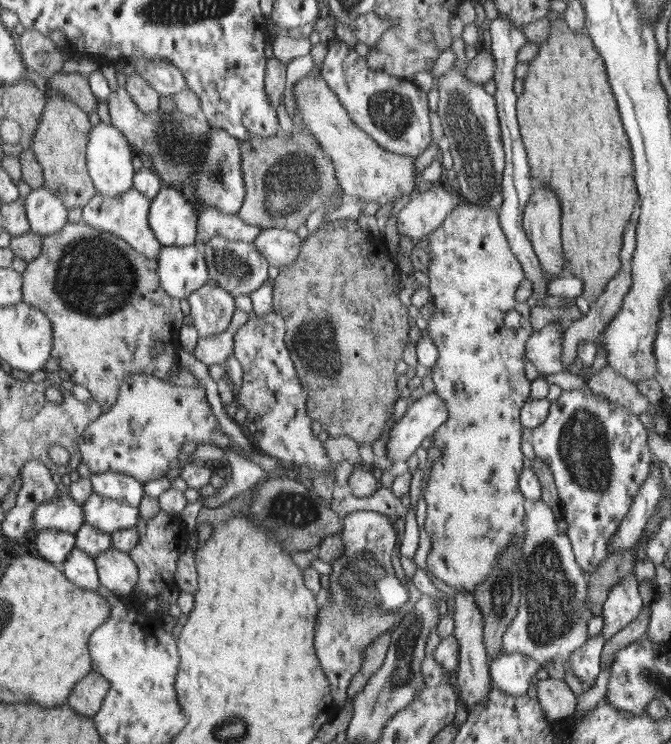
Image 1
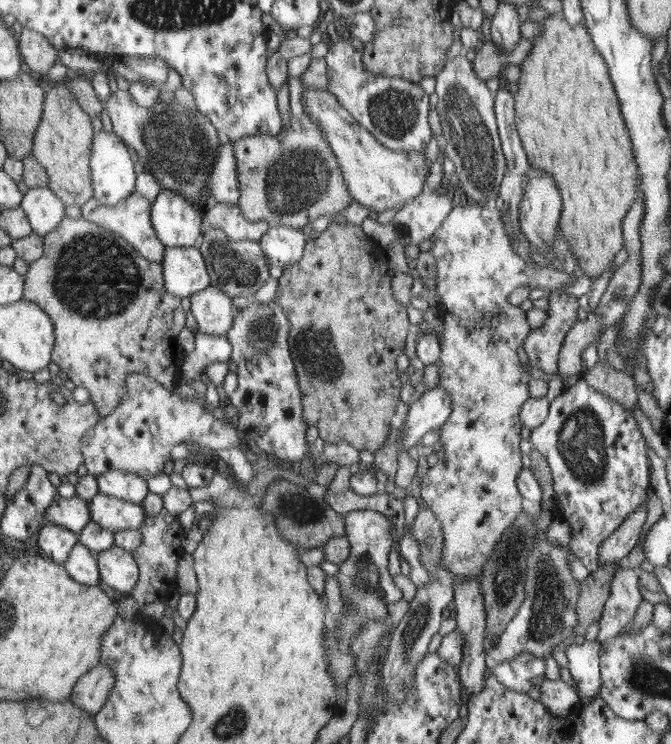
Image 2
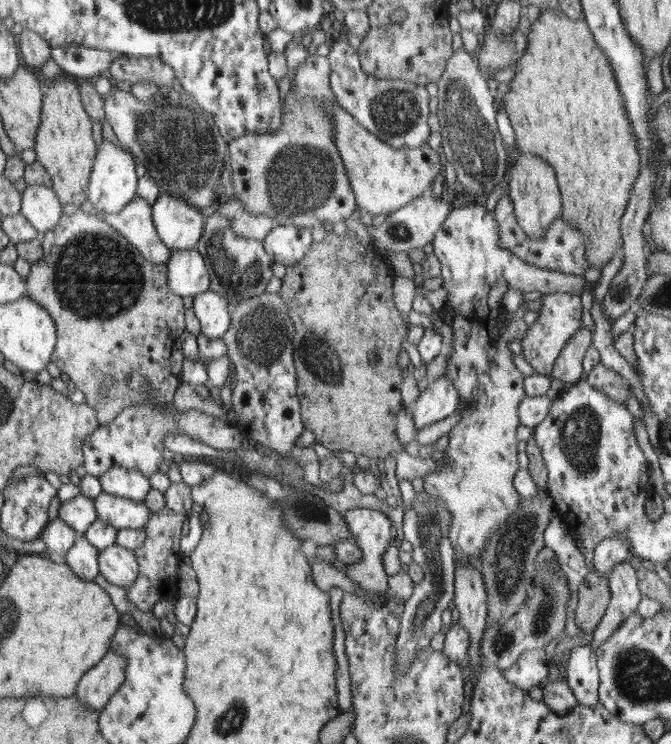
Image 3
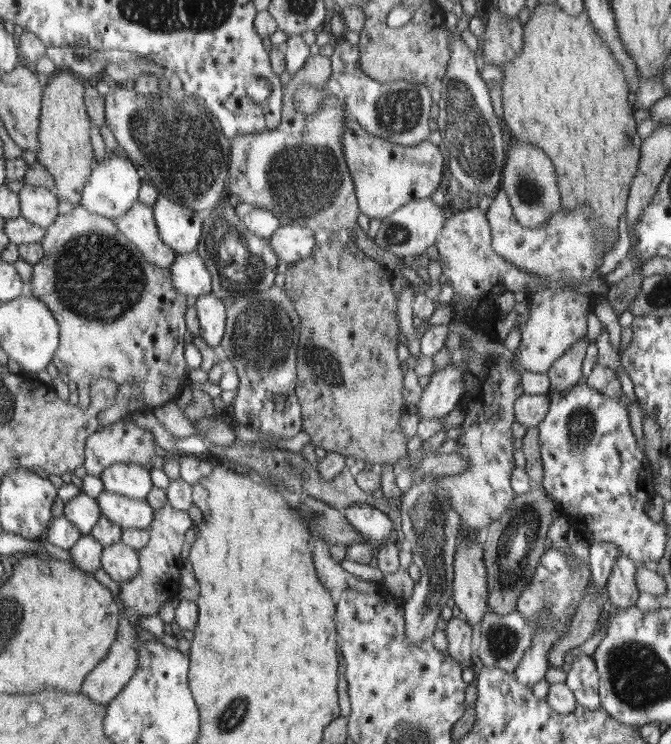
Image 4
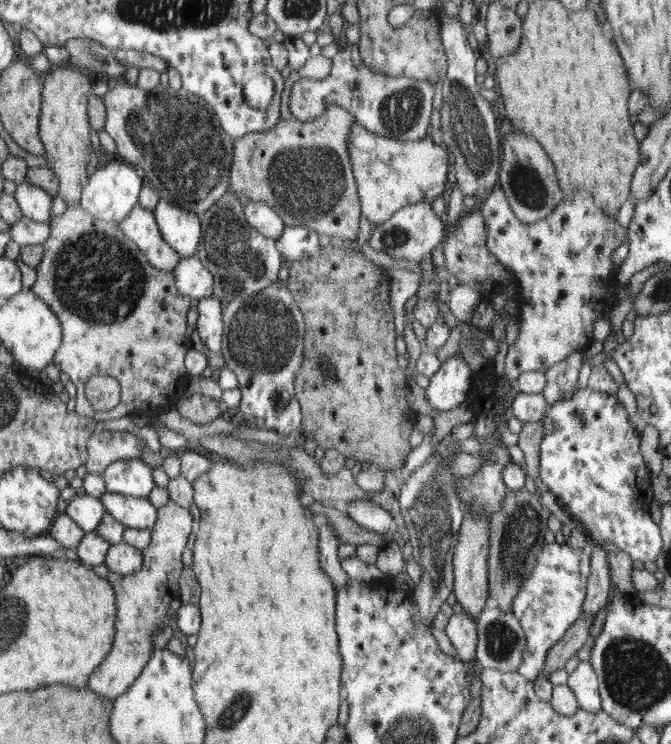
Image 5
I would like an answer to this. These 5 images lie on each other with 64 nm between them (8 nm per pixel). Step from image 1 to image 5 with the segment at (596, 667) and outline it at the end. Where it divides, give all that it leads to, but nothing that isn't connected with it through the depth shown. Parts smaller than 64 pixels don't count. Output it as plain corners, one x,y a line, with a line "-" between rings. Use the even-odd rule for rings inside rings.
580,661
578,667
568,676
567,685
572,689
579,708
594,713
601,710
599,683
590,662

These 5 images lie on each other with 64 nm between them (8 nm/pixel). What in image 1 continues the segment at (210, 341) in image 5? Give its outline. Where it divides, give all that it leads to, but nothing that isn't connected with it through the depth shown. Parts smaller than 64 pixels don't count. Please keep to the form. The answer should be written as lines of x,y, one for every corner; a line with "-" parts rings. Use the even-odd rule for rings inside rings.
209,278
202,289
194,290
187,298
190,315
199,336
211,338
225,331
232,324
234,300
229,291

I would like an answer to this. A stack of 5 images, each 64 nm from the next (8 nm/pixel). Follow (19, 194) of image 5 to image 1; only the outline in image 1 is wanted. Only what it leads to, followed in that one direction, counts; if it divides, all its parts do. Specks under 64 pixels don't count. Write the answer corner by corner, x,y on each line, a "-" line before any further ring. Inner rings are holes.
45,186
32,189
22,202
32,232
44,238
64,228
68,212
62,199

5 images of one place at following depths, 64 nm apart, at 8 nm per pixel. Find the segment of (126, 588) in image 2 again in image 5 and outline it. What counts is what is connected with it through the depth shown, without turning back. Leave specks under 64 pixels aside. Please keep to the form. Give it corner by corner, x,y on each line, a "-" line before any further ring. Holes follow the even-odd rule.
126,542
114,544
108,549
104,565
110,572
122,576
140,572
143,565
143,552

